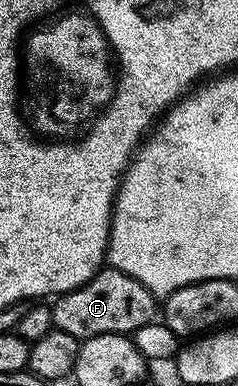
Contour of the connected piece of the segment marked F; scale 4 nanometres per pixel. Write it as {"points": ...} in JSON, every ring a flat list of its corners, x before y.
{"points":[[113,268,99,270,80,288,69,290,55,302,58,303,52,306,53,329,68,332,68,336,76,336,79,340,101,334,130,336,156,318,156,295,144,288,140,280,132,280,132,276]]}

